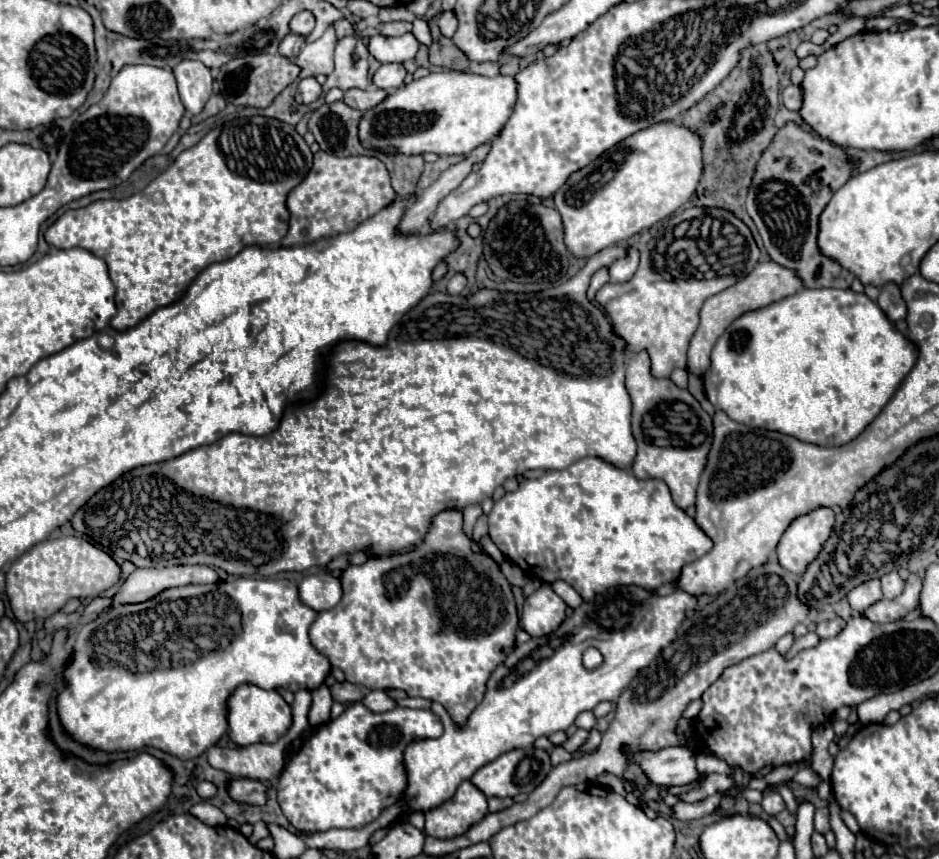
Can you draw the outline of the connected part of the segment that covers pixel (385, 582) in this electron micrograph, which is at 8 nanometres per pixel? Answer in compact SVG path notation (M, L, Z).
M460 509L440 511L430 519L430 529L424 535L422 543L416 545L416 549L412 549L408 553L386 555L386 557L370 557L364 565L348 565L340 575L340 585L342 585L340 603L328 611L320 611L316 621L310 627L312 645L324 657L328 657L332 667L338 667L344 671L346 681L364 685L368 689L400 689L400 691L406 691L408 697L426 697L426 699L438 701L448 709L452 719L460 725L468 719L468 715L474 711L474 707L482 701L486 681L488 681L490 673L494 671L494 667L500 665L506 659L506 655L514 649L514 633L518 627L518 613L516 613L516 603L514 603L514 597L510 591L510 583L506 581L506 577L500 573L498 565L488 555L476 555L470 551L470 539L462 529L462 521L464 521L464 517L462 517Z

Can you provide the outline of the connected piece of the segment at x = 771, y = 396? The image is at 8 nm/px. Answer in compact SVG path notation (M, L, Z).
M800 289L796 295L790 295L758 311L750 311L742 319L736 319L714 345L710 373L706 373L702 379L706 387L706 397L710 399L710 403L716 409L722 409L730 419L736 419L738 423L744 423L748 427L764 427L770 431L780 431L806 443L834 447L834 445L844 445L852 441L856 435L860 435L860 431L864 431L864 427L882 411L888 399L896 393L896 387L900 387L902 379L914 367L916 359L918 359L918 349L894 329L894 325L886 319L882 309L874 301L870 301L864 293L854 293L852 289Z

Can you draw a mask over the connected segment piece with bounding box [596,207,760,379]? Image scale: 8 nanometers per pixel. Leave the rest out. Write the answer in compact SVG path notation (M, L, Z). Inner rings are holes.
M690 207L668 217L648 245L642 247L640 267L634 277L626 283L606 283L596 293L596 301L612 319L612 331L626 341L626 351L648 351L652 375L664 379L672 369L686 367L686 349L698 327L702 303L752 271L758 257L760 249L750 229L730 211ZM700 235L706 235L706 249Z

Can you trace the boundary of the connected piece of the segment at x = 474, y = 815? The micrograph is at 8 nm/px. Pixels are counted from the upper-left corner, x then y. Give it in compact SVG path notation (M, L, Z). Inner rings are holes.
M464 781L452 799L424 815L424 833L436 839L454 839L456 835L464 835L486 813L488 803L484 793L470 781Z

